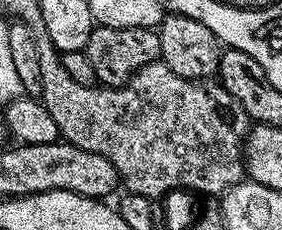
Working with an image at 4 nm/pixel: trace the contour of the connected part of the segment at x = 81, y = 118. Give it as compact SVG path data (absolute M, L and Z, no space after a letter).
M45 35L38 37L38 50L42 88L40 102L55 120L61 140L84 151L107 157L112 167L116 167L121 184L126 185L129 192L151 199L165 198L174 189L188 189L198 195L221 195L243 180L244 138L252 122L240 103L228 95L221 83L210 83L214 85L205 89L205 84L176 75L176 71L162 64L161 60L156 60L133 73L129 81L117 90L117 105L110 94L113 92L103 91L94 85L76 83L76 79L64 71L62 54Z

